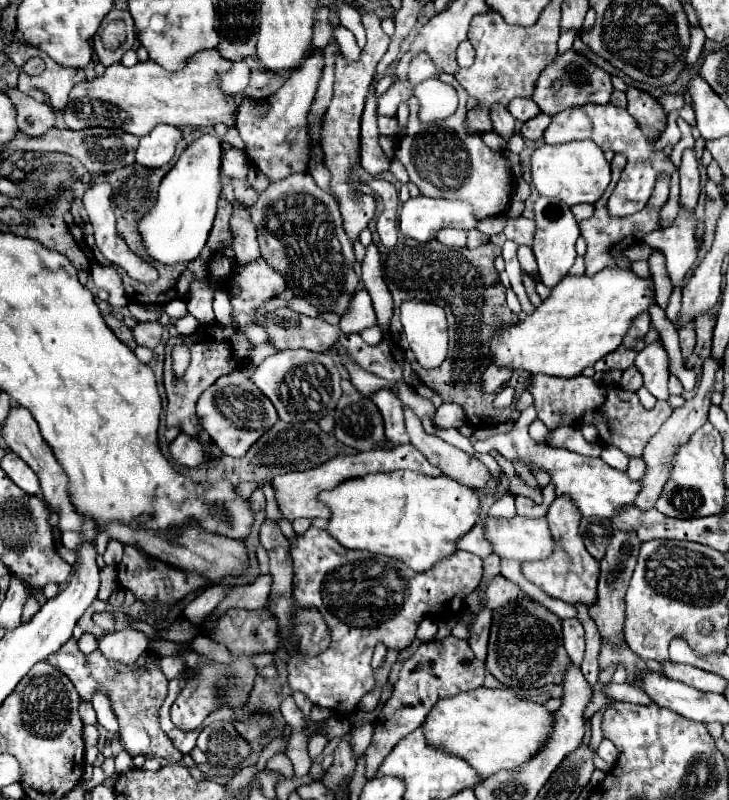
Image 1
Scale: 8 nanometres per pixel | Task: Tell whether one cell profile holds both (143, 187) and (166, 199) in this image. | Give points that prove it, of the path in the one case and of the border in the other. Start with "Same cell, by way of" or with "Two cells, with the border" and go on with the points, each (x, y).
Two cells, with the border (148, 254), (138, 225), (149, 213), (149, 210), (155, 207), (161, 180), (169, 173), (171, 168)

